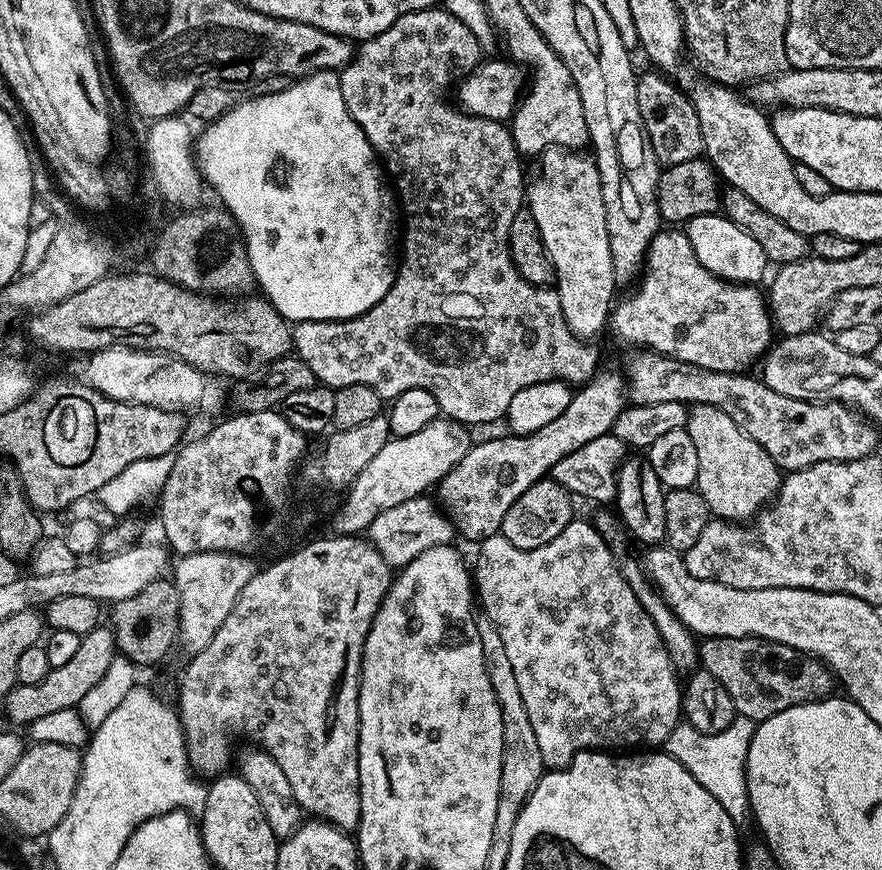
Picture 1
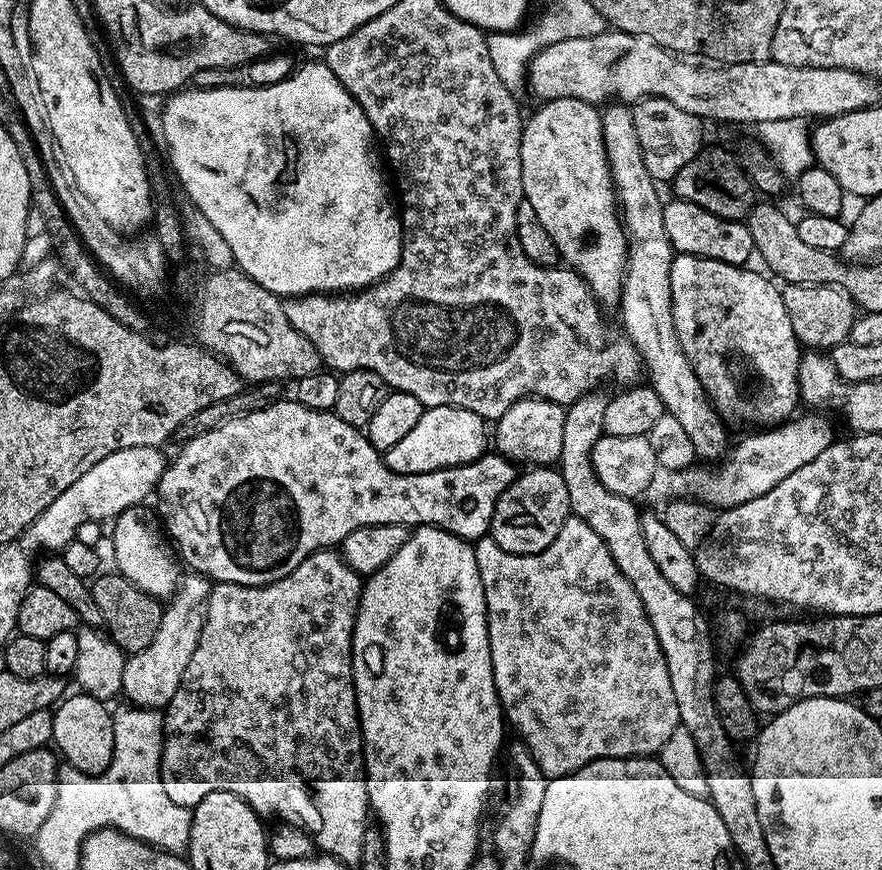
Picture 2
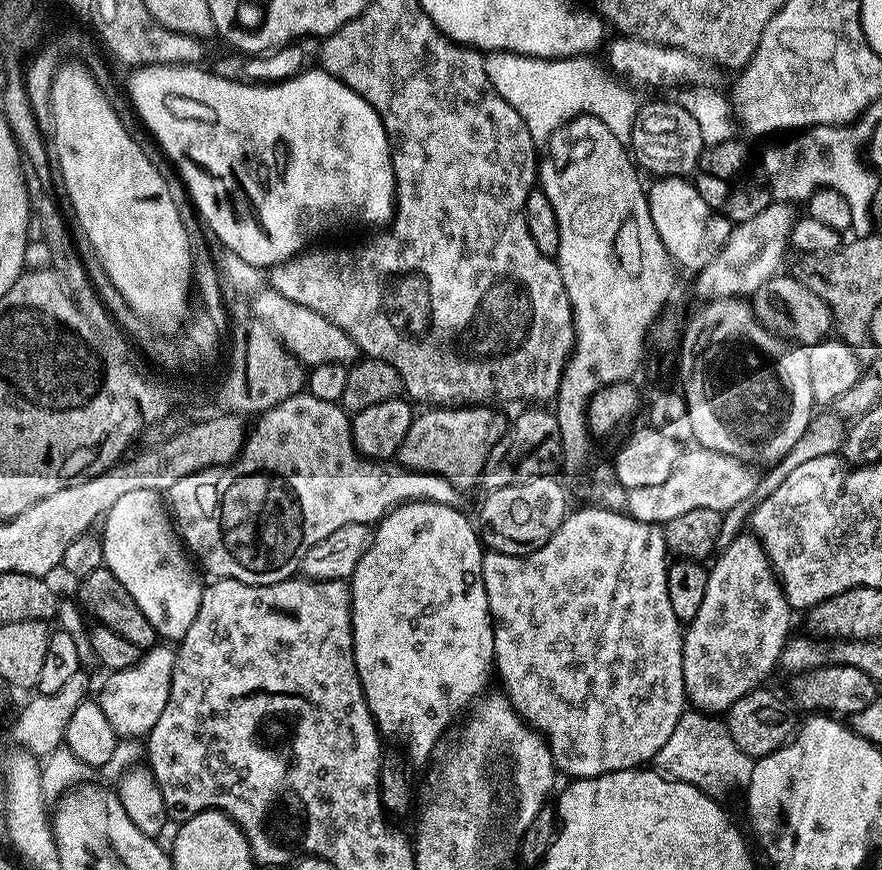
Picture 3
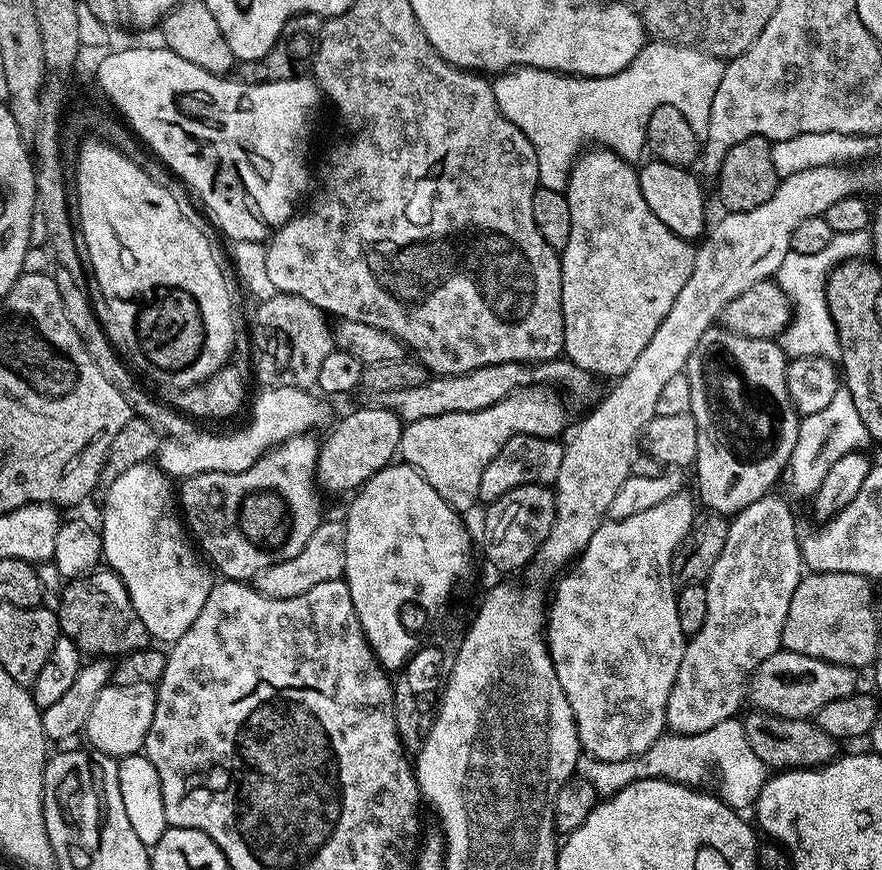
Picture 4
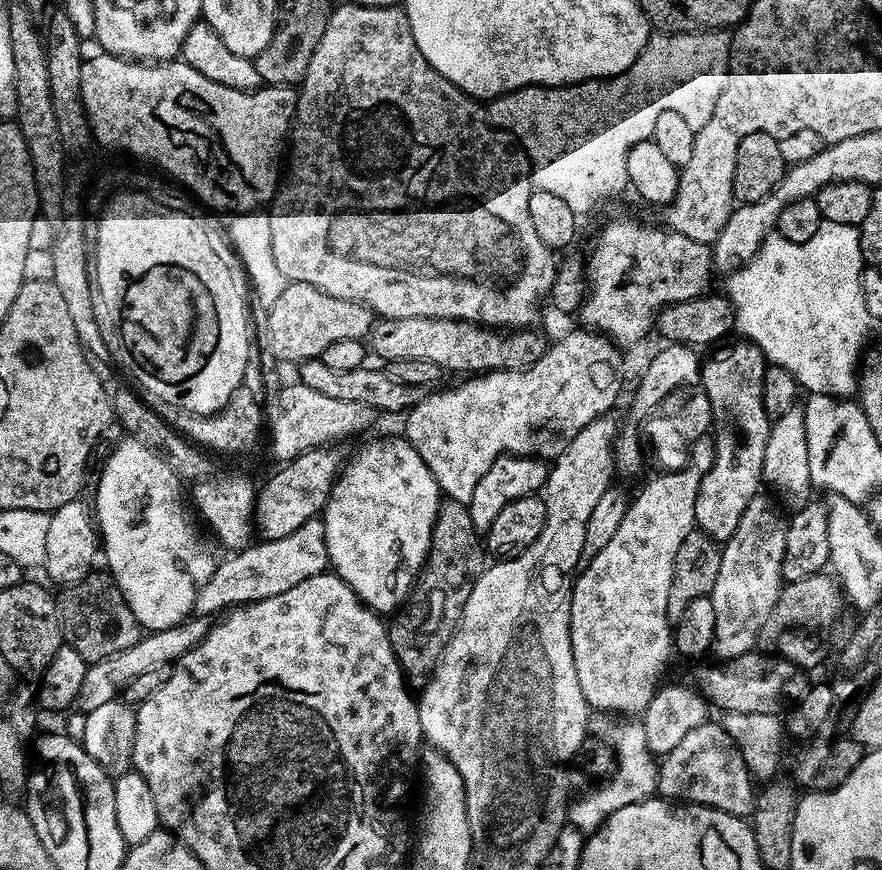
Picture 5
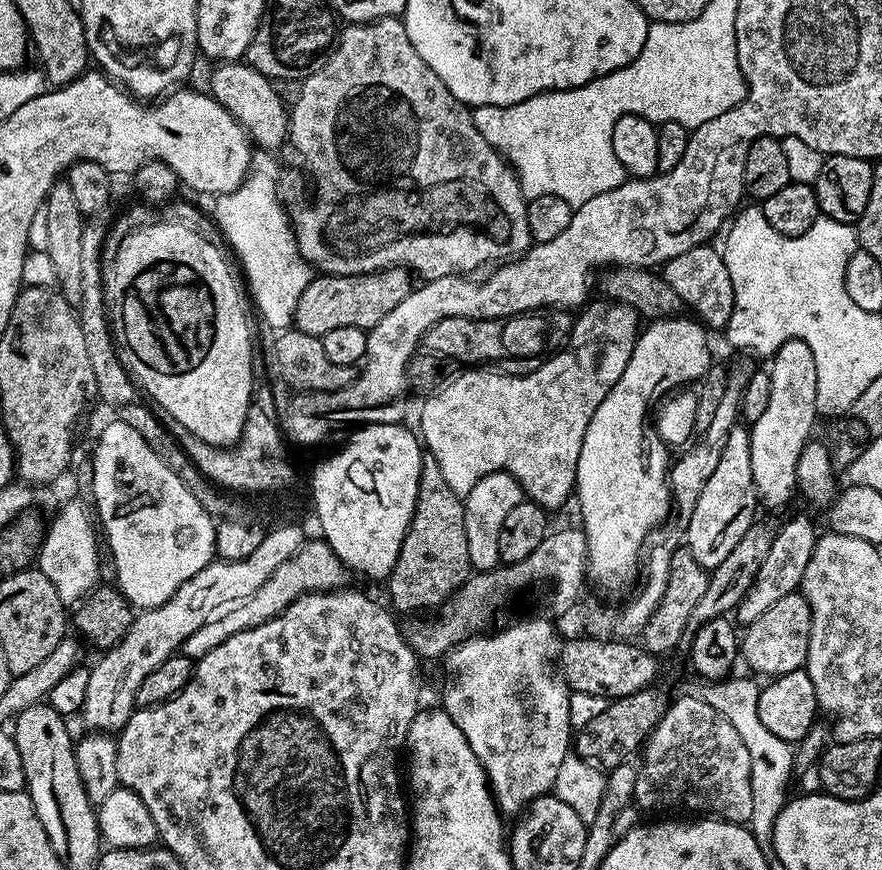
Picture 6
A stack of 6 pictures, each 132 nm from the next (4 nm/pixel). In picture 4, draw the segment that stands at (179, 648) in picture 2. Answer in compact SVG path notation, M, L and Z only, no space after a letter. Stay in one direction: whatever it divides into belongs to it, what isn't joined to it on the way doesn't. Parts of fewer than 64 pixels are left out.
M109 682L94 698L94 706L90 706L90 718L86 718L83 735L87 743L95 751L104 755L121 758L139 753L146 742L146 734L150 730L150 722L154 722L154 706L156 705L156 689L151 684L146 686L118 686Z

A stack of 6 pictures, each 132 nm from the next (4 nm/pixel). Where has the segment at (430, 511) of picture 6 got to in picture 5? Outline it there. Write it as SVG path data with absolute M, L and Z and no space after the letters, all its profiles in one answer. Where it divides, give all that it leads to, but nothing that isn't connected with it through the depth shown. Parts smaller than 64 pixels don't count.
M445 499L436 515L430 550L420 569L416 586L402 610L395 613L396 621L391 621L388 630L390 644L394 646L396 657L413 689L423 689L428 683L440 663L440 655L460 627L466 598L470 598L474 582L478 582L484 573L484 556L486 557L486 544L474 526L474 518L470 518L468 505Z

